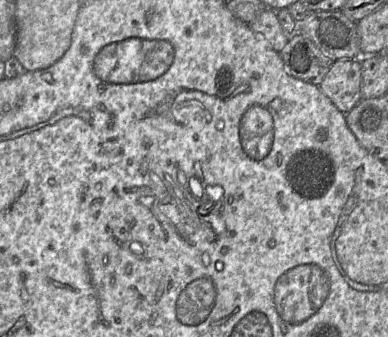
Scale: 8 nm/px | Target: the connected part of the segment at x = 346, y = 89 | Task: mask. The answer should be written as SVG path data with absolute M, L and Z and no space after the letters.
M338 59L319 88L341 112L347 114L362 99L361 82L360 59Z

